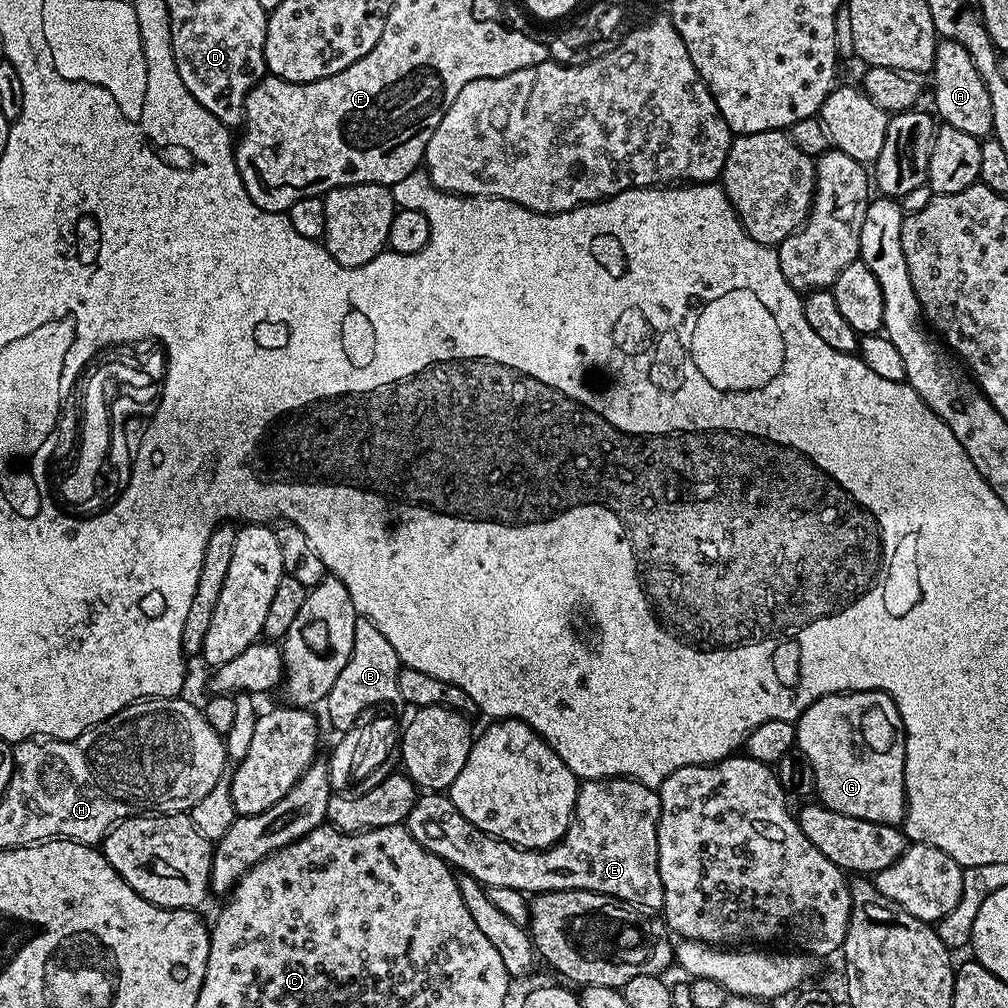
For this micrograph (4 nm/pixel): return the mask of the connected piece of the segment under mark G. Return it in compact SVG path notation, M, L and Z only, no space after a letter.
M884 692L817 696L796 725L796 748L814 766L815 795L830 810L899 825L908 806L904 789L906 742L898 706Z

